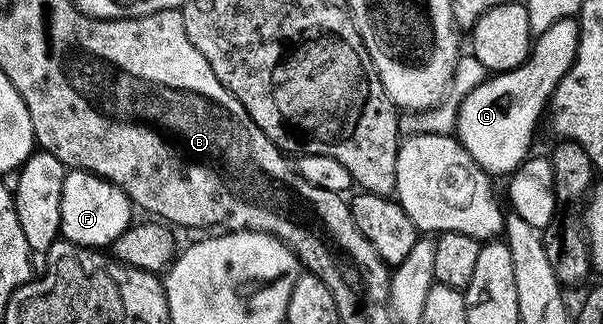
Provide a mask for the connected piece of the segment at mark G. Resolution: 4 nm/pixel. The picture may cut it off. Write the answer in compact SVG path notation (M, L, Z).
M577 17L551 22L542 32L539 38L537 35L533 39L532 53L522 65L517 66L515 70L503 70L487 77L486 81L472 88L472 92L468 92L458 103L456 137L470 153L472 160L476 160L478 167L491 176L509 176L521 162L526 161L531 153L530 145L534 142L534 129L538 126L538 117L541 114L543 117L550 98L554 95L554 89L558 87L558 81L569 72L578 55Z

